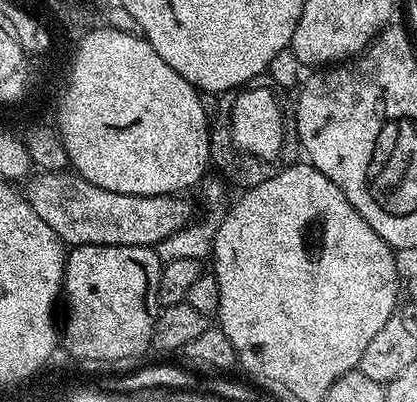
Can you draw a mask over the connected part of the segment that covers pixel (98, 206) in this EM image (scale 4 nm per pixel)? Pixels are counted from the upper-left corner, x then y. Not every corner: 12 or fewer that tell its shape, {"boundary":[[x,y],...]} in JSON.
{"boundary":[[72,171],[23,196],[66,246],[155,247],[190,224],[181,195],[123,195]]}

